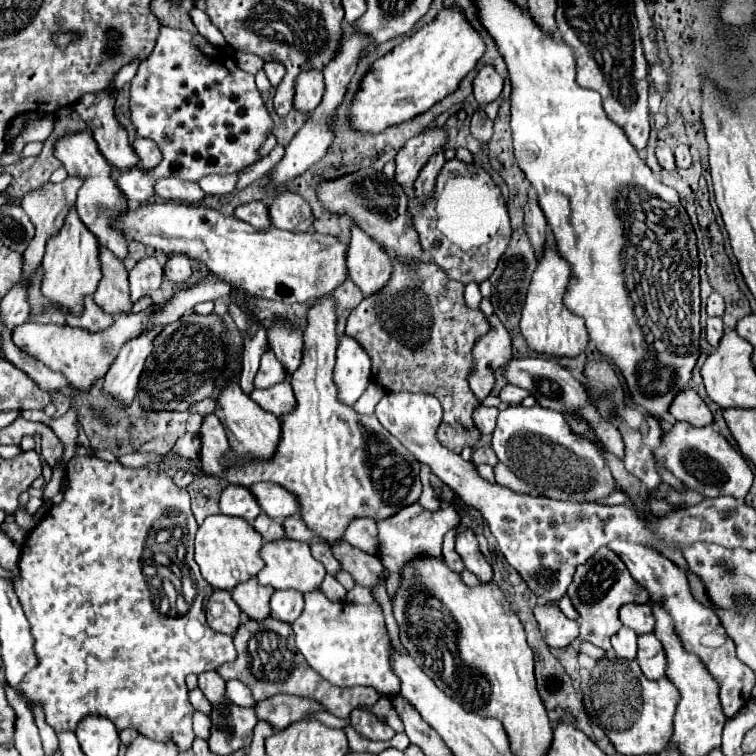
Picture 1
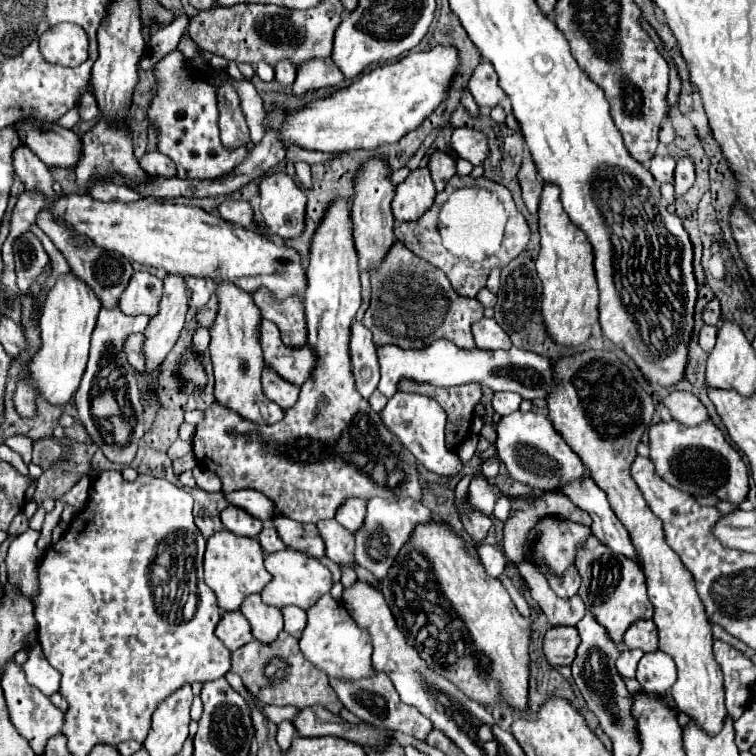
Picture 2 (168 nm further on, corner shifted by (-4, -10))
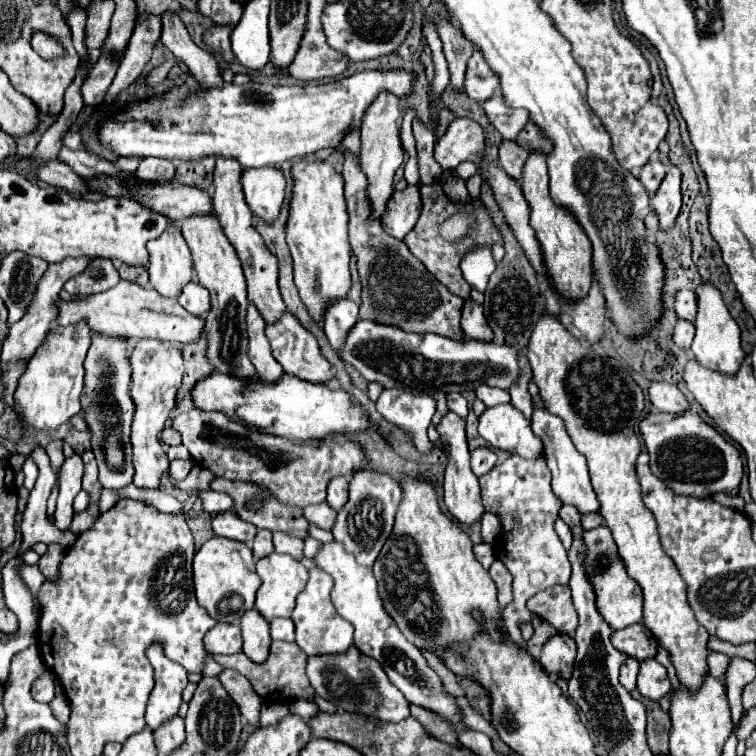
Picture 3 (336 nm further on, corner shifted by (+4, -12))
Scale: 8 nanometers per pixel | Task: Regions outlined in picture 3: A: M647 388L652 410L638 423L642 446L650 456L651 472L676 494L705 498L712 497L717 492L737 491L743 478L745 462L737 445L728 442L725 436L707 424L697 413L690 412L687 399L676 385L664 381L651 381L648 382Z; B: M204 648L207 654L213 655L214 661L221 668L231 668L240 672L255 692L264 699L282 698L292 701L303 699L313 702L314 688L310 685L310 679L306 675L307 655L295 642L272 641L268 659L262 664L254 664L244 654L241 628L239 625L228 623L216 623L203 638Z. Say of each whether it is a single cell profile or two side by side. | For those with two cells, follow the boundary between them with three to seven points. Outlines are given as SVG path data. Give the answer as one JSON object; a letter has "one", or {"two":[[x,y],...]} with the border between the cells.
{"A":{"two":[[652,410],[669,413],[688,410]]},"B":{"two":[[242,651],[227,654],[213,655]]}}

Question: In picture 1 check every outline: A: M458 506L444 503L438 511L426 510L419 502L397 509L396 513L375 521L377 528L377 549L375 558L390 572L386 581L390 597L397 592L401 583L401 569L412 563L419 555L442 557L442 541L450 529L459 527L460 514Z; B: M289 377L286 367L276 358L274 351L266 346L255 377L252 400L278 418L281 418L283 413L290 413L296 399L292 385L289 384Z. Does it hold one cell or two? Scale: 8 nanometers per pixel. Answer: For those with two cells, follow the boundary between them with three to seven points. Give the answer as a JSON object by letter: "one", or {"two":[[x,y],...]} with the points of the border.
{"A":"one","B":{"two":[[288,379],[275,383],[270,387],[258,387],[255,389]]}}

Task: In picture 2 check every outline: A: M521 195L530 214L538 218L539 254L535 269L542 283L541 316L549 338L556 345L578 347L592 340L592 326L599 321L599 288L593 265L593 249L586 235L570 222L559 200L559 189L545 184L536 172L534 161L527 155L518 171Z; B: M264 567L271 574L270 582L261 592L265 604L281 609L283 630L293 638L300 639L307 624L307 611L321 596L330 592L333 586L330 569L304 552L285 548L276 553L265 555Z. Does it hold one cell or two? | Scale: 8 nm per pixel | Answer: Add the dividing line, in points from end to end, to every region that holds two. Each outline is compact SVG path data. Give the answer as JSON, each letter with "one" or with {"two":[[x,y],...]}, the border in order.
{"A":{"two":[[544,183],[540,200],[536,216]]},"B":{"two":[[280,608],[290,604],[297,605],[306,611]]}}

